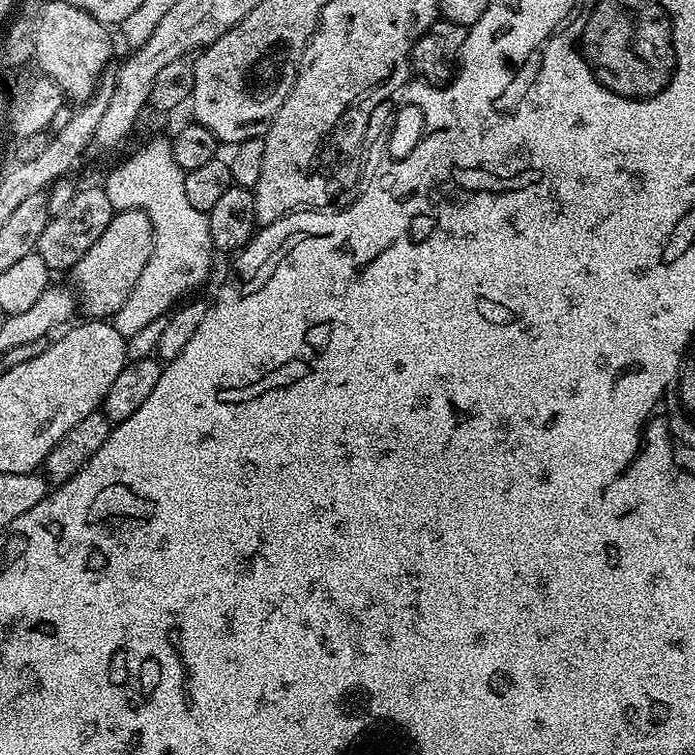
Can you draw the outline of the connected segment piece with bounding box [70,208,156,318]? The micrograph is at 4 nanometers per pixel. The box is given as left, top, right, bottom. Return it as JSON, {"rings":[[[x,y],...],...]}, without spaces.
{"rings":[[[126,210],[113,215],[110,226],[106,226],[106,234],[78,258],[78,262],[70,269],[70,277],[76,283],[75,291],[79,299],[84,299],[85,317],[111,318],[117,310],[130,298],[130,290],[134,290],[134,282],[142,274],[146,262],[150,262],[152,243],[155,234],[152,233],[150,218],[142,210]]]}

